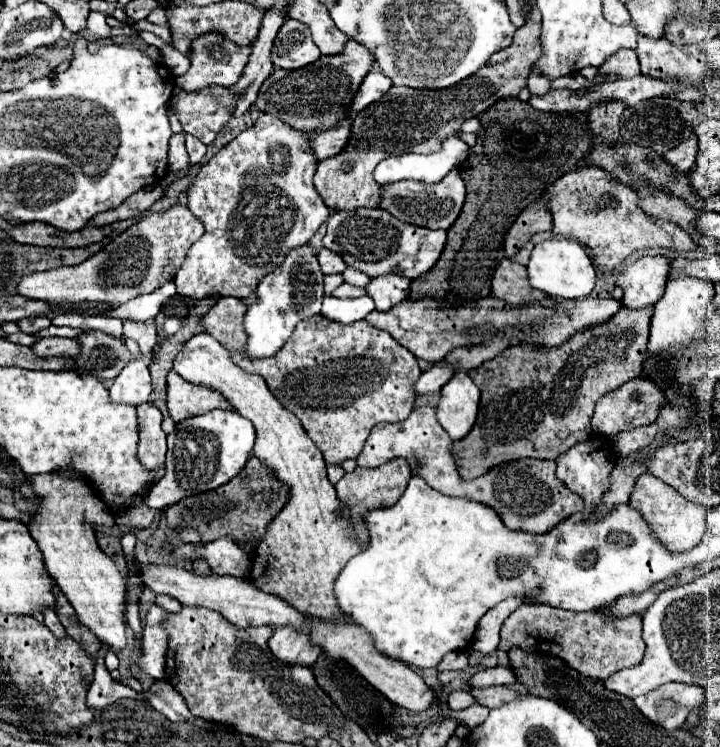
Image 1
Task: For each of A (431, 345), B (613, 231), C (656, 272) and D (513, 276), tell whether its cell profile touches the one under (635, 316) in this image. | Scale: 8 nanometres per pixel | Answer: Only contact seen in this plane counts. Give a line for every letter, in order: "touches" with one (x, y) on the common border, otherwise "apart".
A: touches (571, 337)
B: apart
C: touches (637, 308)
D: apart

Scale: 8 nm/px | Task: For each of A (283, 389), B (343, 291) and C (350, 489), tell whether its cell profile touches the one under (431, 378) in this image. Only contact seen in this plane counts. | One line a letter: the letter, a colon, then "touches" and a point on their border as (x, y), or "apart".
A: touches (413, 385)
B: apart
C: apart

